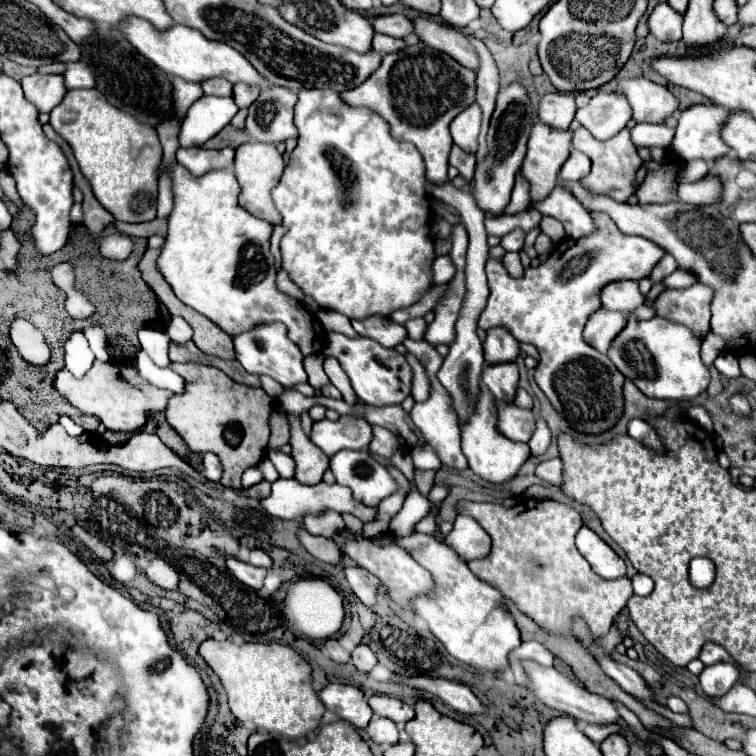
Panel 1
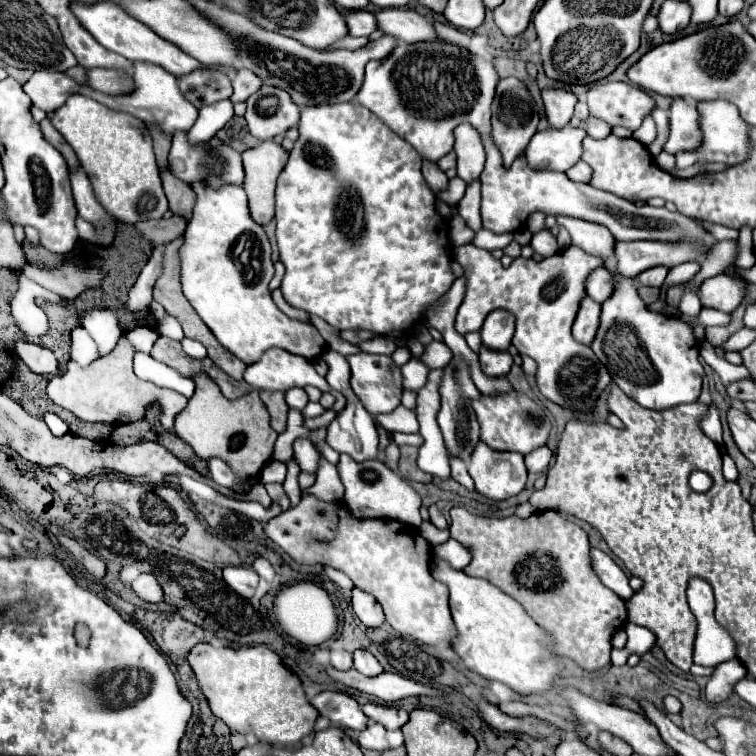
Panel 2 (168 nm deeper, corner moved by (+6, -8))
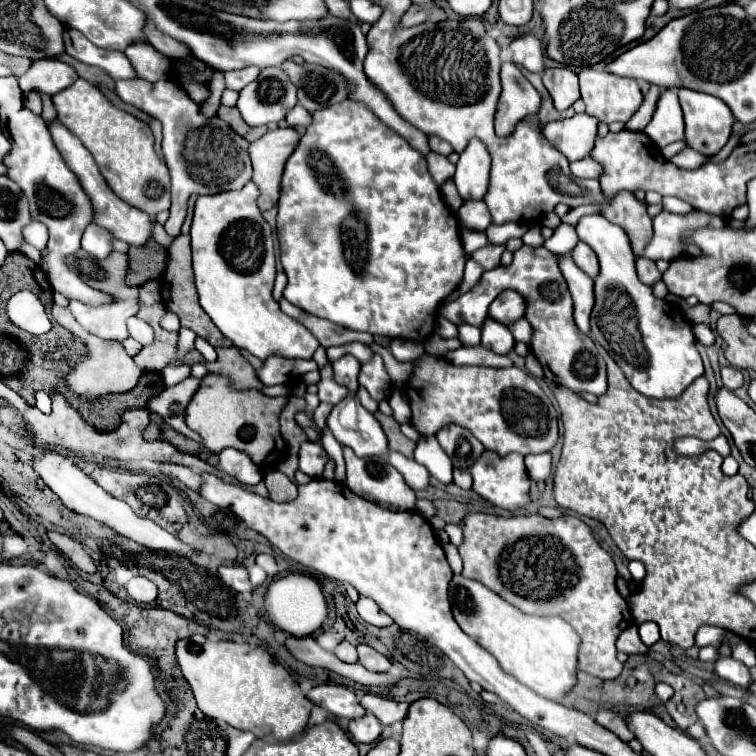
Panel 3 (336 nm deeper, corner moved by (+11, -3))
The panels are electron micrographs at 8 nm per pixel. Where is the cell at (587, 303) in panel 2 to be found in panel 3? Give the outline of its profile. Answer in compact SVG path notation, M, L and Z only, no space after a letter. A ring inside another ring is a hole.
M557 255L557 259L559 259L559 269L573 295L575 323L583 333L589 333L589 317L595 303L593 279L589 279L589 275L585 275L585 271L581 271L569 255Z

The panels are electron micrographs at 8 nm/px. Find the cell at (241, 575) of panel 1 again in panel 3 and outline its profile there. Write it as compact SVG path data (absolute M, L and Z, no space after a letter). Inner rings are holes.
M233 565L233 567L219 567L219 579L223 581L225 587L233 589L233 591L251 591L251 583L247 577L247 569L241 565Z

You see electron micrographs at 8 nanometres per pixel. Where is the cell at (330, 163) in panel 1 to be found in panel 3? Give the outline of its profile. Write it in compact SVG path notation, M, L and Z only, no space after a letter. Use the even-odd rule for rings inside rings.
M345 99L339 105L321 109L313 113L313 123L305 129L297 149L285 163L283 183L281 183L281 199L279 199L279 215L277 215L277 239L281 247L281 263L287 273L287 287L285 287L285 299L303 311L329 319L341 327L353 329L353 331L365 331L371 335L381 335L389 339L411 339L411 341L427 341L435 329L435 313L439 305L459 287L463 279L463 267L465 267L465 249L459 235L459 223L455 213L443 203L439 185L433 181L425 157L409 147L403 137L399 137L393 129L383 125L363 103Z

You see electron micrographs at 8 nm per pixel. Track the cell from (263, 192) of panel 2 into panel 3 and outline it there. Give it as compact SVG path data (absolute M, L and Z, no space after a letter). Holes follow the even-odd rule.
M293 127L267 131L261 139L253 141L249 147L249 155L253 161L253 183L261 189L259 209L269 211L279 203L281 191L281 175L285 169L285 161L295 151L301 133Z

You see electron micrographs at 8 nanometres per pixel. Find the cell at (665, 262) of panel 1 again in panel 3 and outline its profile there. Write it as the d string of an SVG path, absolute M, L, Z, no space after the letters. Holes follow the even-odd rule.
M639 257L637 259L637 275L639 275L639 279L645 285L653 285L653 283L657 283L661 279L661 273L659 273L655 261L645 259L645 257Z

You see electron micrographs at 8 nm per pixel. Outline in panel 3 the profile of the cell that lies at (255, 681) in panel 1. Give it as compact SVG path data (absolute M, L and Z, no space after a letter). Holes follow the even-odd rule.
M191 635L187 639L177 641L177 663L181 667L183 677L191 685L197 707L213 719L225 721L235 729L251 731L255 733L255 737L275 741L289 741L299 735L307 725L313 703L303 695L293 677L281 665L273 663L269 653L265 653L257 645L235 641L209 641L205 635Z

